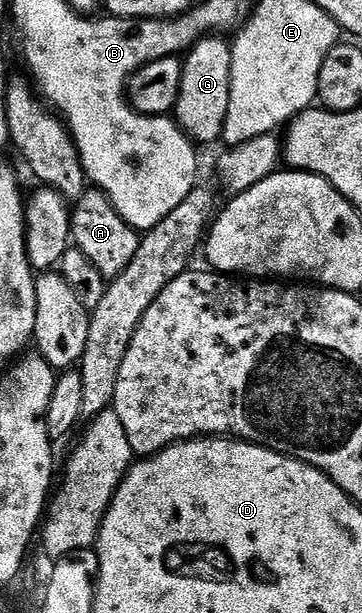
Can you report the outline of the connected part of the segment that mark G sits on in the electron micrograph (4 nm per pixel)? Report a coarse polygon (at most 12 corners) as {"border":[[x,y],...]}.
{"border":[[197,40],[174,119],[197,145],[224,134],[232,45]]}

